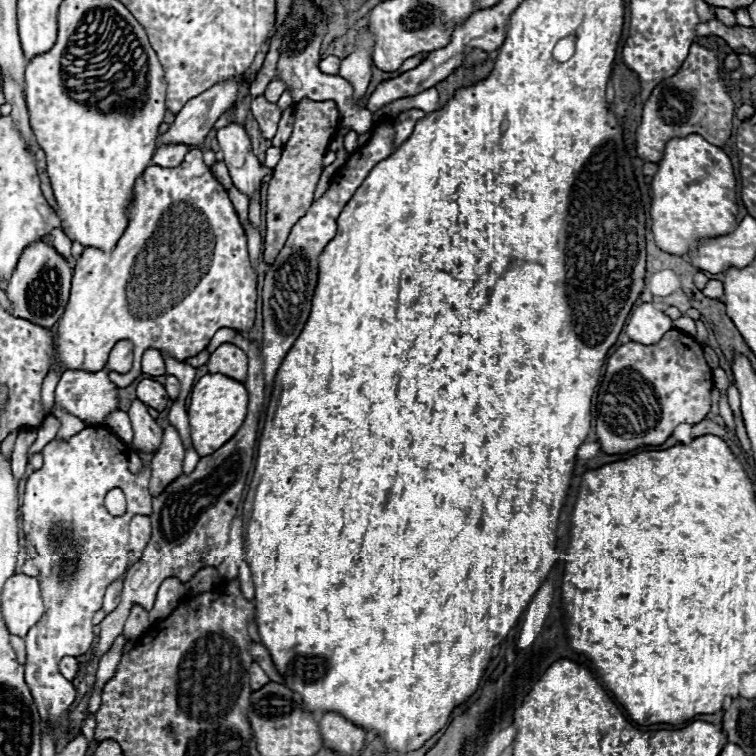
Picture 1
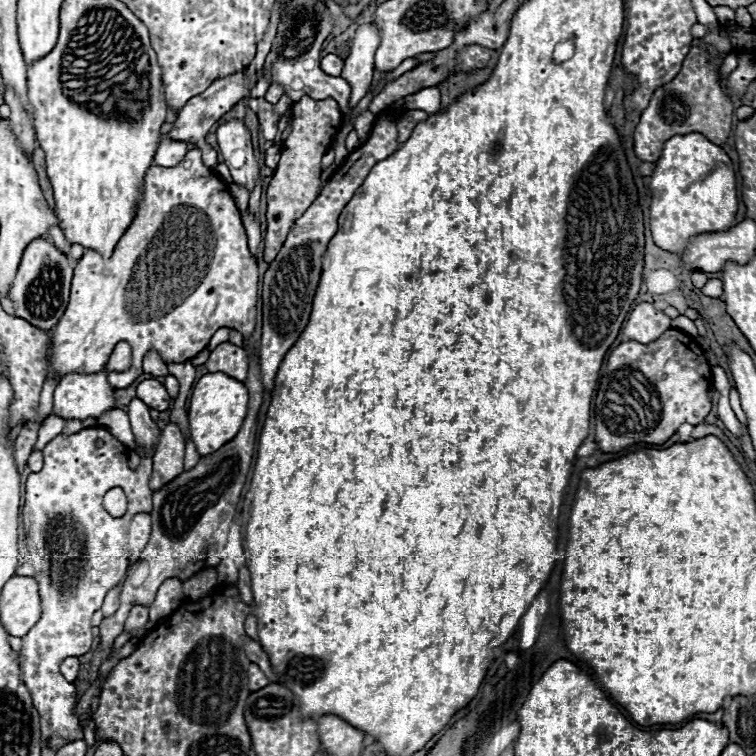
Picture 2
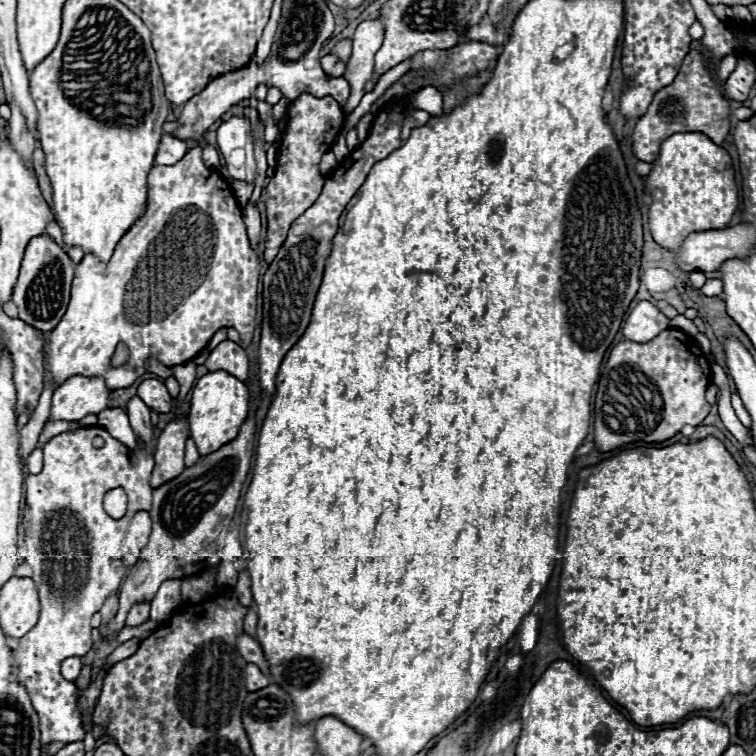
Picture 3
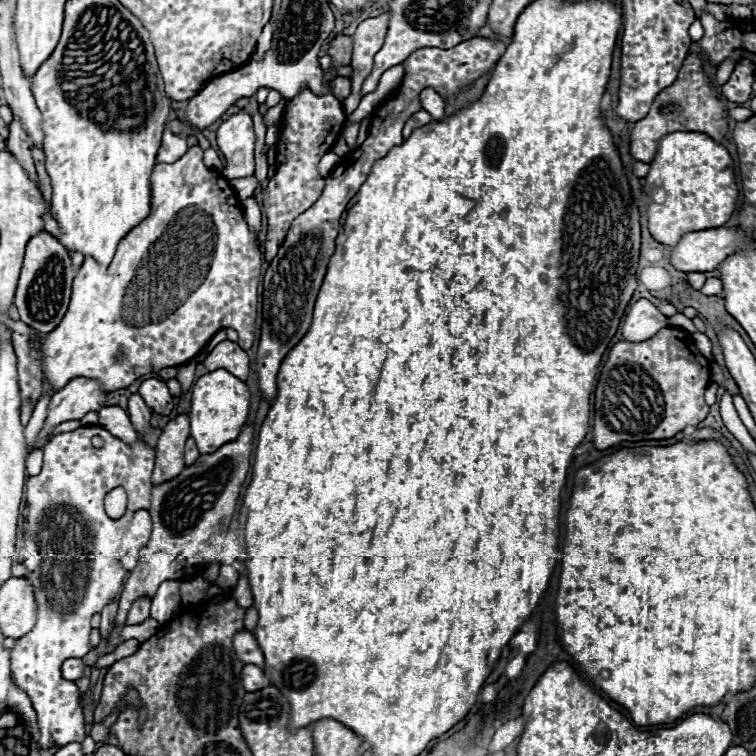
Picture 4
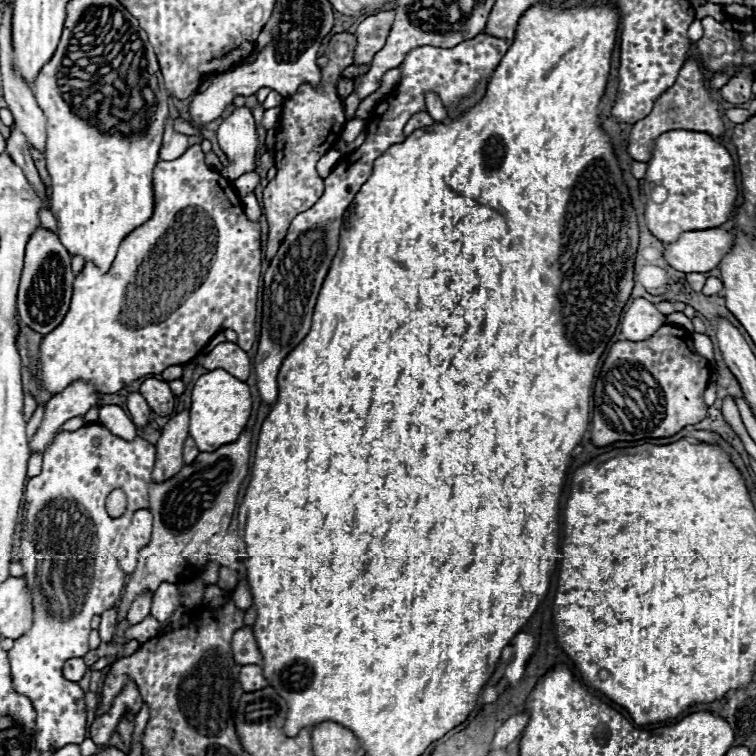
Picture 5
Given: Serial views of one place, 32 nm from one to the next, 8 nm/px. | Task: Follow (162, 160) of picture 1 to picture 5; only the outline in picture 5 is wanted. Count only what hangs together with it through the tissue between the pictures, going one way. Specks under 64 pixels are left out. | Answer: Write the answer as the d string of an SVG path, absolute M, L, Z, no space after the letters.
M174 118L166 120L166 132L164 132L164 142L160 148L160 160L176 160L186 152L188 148L188 136L180 134L174 130Z

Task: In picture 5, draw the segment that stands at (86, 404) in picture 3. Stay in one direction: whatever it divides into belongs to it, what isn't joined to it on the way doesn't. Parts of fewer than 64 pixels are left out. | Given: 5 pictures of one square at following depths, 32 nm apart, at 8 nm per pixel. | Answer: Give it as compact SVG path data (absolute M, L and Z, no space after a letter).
M74 382L64 392L52 396L44 406L42 424L30 440L32 452L44 454L62 424L74 416L84 416L92 406L98 406L98 396L100 394L86 382Z

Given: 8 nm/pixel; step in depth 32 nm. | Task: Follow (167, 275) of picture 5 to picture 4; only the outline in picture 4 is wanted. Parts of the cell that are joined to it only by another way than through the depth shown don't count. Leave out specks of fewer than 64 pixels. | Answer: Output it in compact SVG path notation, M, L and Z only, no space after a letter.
M192 146L180 160L172 164L156 164L150 176L150 216L122 238L106 274L96 272L96 260L84 260L74 278L68 312L58 328L44 336L40 348L44 384L52 392L62 390L74 378L98 380L104 392L116 392L148 372L158 372L192 360L210 338L224 328L234 328L238 332L238 344L244 350L257 351L260 328L254 332L254 318L256 324L263 321L263 284L258 286L262 254L258 250L258 239L264 244L268 231L263 199L256 199L262 211L261 229L256 238L244 220L242 204L232 184L228 180L218 180L220 174L202 162L202 154L200 146Z

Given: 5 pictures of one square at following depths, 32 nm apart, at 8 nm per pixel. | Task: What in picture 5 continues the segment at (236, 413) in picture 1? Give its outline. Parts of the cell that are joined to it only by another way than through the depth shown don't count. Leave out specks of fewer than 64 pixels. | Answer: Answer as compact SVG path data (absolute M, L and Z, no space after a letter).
M212 370L200 376L192 390L190 436L200 452L214 452L224 444L232 444L242 434L252 410L250 388L246 382L230 376L226 370Z

